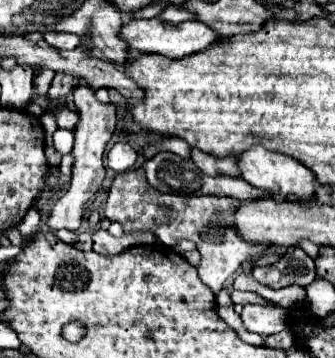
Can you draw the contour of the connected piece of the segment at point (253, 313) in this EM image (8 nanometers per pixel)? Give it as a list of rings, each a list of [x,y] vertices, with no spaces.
[[[245,305],[241,311],[241,319],[247,331],[259,333],[263,337],[279,333],[281,329],[287,327],[287,319],[281,309],[263,307],[263,305]]]

